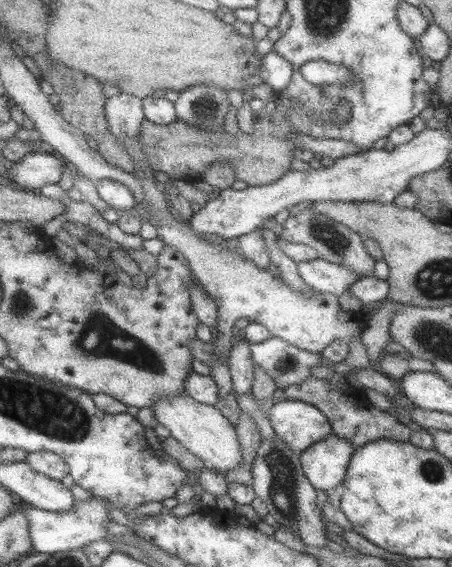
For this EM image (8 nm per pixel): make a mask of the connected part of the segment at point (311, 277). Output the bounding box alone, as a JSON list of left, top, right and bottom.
[296,258,363,296]

